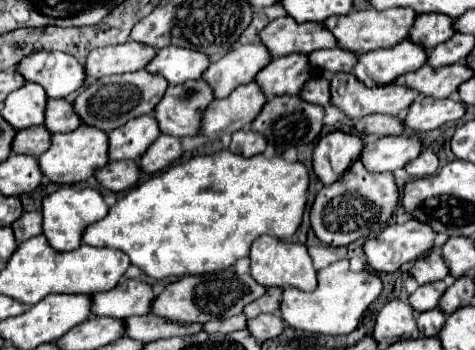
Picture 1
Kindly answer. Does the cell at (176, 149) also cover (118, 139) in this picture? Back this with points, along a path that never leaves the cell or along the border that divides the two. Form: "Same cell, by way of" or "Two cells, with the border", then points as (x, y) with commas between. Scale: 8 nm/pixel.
Two cells, with the border (137, 161), (139, 161), (140, 156), (144, 155), (149, 145), (161, 133)

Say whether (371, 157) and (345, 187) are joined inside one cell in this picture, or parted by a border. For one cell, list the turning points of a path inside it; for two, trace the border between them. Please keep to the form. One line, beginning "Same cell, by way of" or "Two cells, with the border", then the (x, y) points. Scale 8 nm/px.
Two cells, with the border (360, 159), (360, 162), (364, 165), (364, 168), (368, 169), (369, 173), (391, 172), (394, 174)

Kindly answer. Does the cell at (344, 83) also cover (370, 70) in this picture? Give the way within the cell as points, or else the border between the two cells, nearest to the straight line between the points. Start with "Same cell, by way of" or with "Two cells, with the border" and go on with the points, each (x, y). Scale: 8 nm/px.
Two cells, with the border (352, 73), (354, 74), (354, 76), (356, 76), (358, 80), (360, 80), (362, 84), (365, 84), (367, 87), (381, 86), (398, 81)

